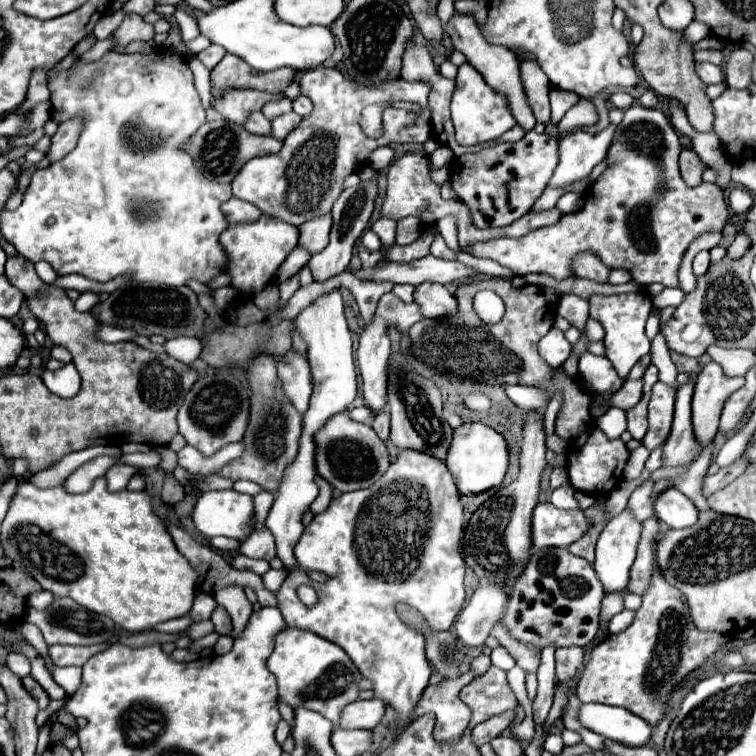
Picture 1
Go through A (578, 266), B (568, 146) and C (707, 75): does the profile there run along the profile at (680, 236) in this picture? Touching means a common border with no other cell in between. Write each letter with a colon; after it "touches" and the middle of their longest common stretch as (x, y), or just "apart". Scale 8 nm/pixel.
A: touches (590, 252)
B: touches (610, 141)
C: apart

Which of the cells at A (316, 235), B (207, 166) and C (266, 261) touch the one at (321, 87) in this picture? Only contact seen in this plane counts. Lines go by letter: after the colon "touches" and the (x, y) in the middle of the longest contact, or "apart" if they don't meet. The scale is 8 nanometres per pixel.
A: touches (313, 218)
B: touches (253, 158)
C: touches (281, 220)

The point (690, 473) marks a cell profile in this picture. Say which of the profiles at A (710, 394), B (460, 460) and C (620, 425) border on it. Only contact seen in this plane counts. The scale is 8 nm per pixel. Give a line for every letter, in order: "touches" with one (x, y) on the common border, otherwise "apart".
A: touches (707, 446)
B: apart
C: apart

